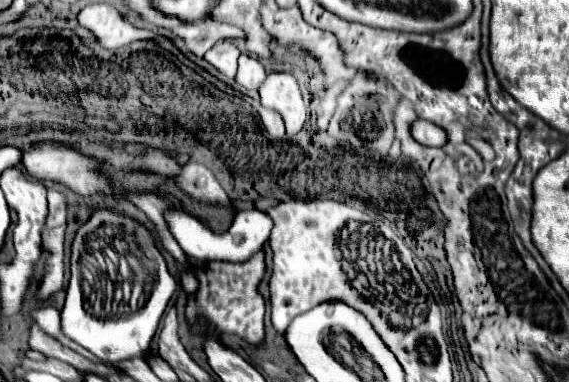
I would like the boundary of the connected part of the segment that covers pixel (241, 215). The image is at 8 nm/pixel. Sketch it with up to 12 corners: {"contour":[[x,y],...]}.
{"contour":[[256,208],[214,232],[184,212],[166,224],[184,252],[204,262],[246,262],[262,250],[272,220]]}

